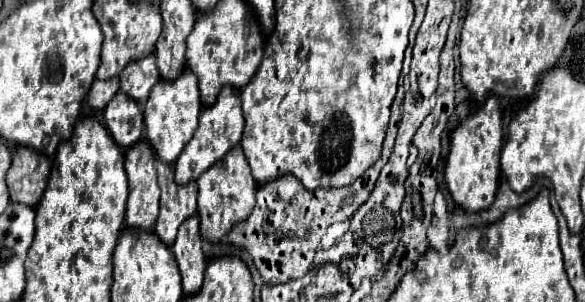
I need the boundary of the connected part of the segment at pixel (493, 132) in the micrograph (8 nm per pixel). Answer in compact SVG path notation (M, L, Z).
M487 98L479 110L469 114L451 136L451 152L445 166L445 182L457 206L467 212L481 212L493 204L501 182L499 156L503 148L503 122L497 98Z

